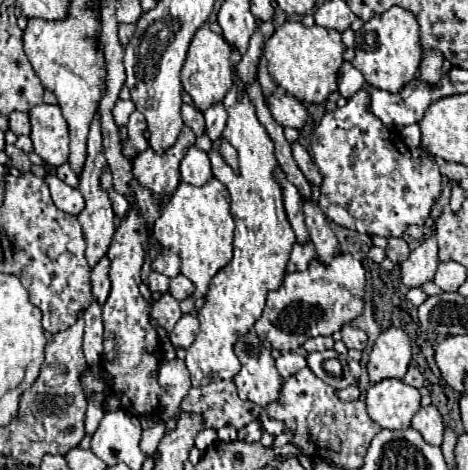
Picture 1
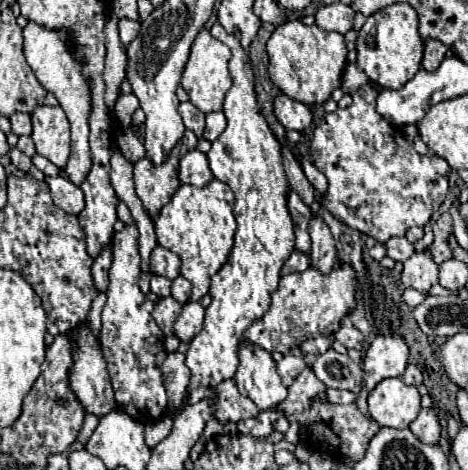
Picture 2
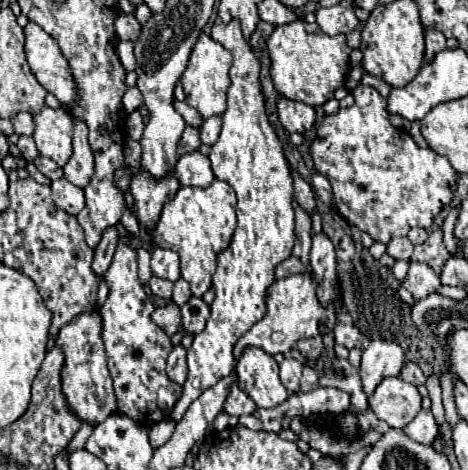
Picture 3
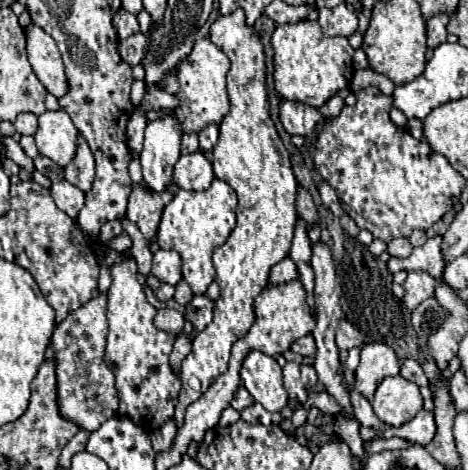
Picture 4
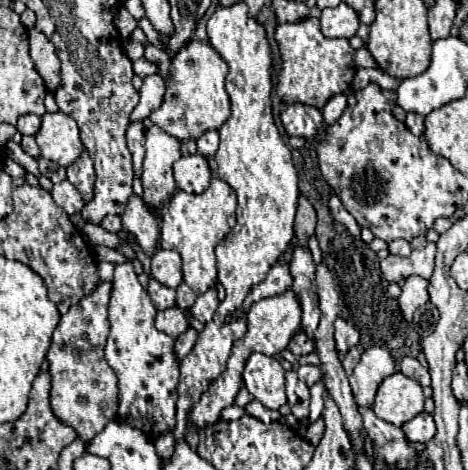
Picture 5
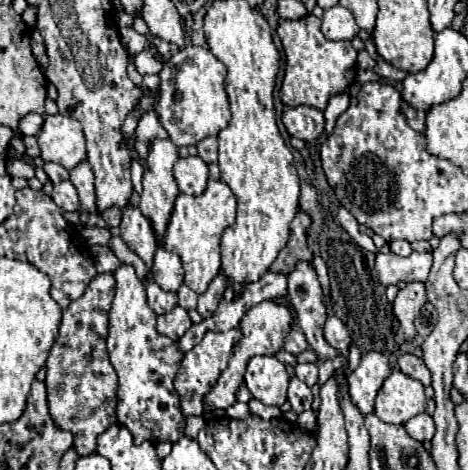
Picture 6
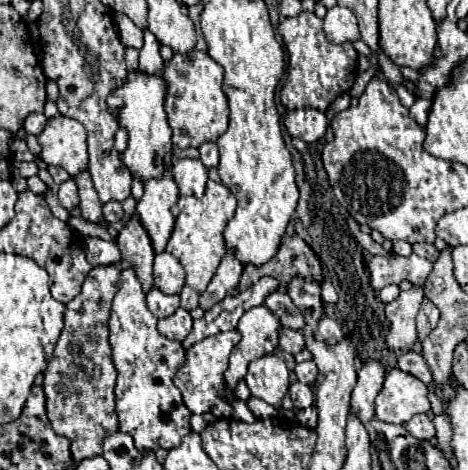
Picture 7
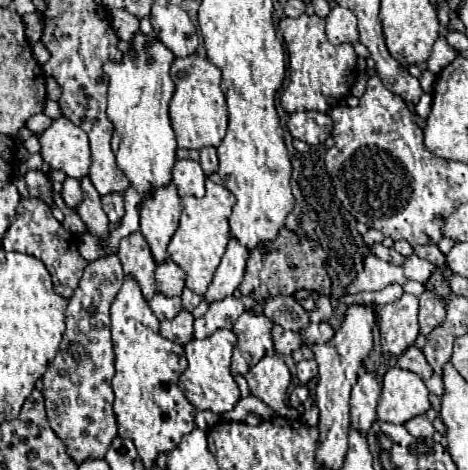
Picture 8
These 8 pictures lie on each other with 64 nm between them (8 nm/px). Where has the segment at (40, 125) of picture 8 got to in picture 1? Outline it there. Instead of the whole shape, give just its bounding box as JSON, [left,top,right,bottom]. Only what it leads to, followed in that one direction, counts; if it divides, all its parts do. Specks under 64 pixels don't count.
[8,112,30,136]

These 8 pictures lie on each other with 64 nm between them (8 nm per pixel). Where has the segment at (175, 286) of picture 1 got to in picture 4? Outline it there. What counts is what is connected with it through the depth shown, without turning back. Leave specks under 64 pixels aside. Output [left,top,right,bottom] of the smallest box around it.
[174,280,192,306]

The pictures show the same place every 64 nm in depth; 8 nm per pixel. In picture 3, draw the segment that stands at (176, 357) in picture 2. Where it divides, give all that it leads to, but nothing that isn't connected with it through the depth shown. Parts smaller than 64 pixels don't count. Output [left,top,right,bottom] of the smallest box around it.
[166,344,188,386]

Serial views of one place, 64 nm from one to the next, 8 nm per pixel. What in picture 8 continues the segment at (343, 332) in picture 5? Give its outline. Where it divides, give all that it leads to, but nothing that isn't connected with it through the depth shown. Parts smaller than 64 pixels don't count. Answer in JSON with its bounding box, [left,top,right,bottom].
[298,322,334,344]

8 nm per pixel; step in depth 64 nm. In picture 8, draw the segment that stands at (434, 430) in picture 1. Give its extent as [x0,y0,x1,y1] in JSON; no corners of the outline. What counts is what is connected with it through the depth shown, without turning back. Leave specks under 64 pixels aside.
[404,414,434,438]

